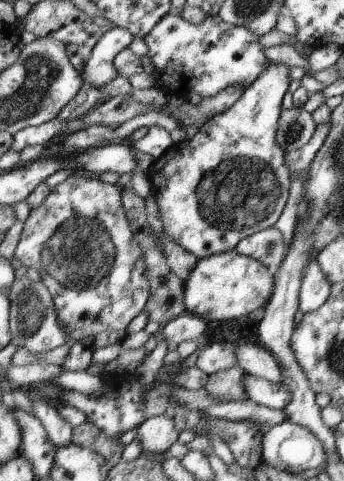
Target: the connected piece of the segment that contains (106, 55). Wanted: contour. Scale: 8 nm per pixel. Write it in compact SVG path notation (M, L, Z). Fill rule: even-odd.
M117 26L103 33L101 39L93 45L80 72L82 80L87 81L91 87L101 87L115 79L118 73L113 67L113 60L123 47L128 47L131 39L132 35L128 31Z

